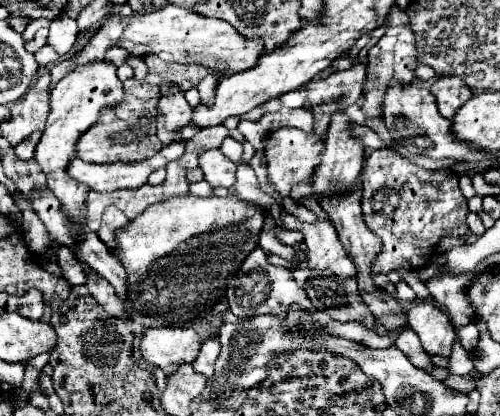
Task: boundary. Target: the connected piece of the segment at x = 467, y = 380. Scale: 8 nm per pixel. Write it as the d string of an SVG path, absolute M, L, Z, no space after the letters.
M467 374L467 376L449 376L447 380L445 380L445 384L449 386L449 388L453 388L453 390L459 390L459 392L463 392L463 394L467 394L467 392L471 392L471 390L475 390L475 380L479 378L479 374L475 374L475 376L471 376L471 374Z

